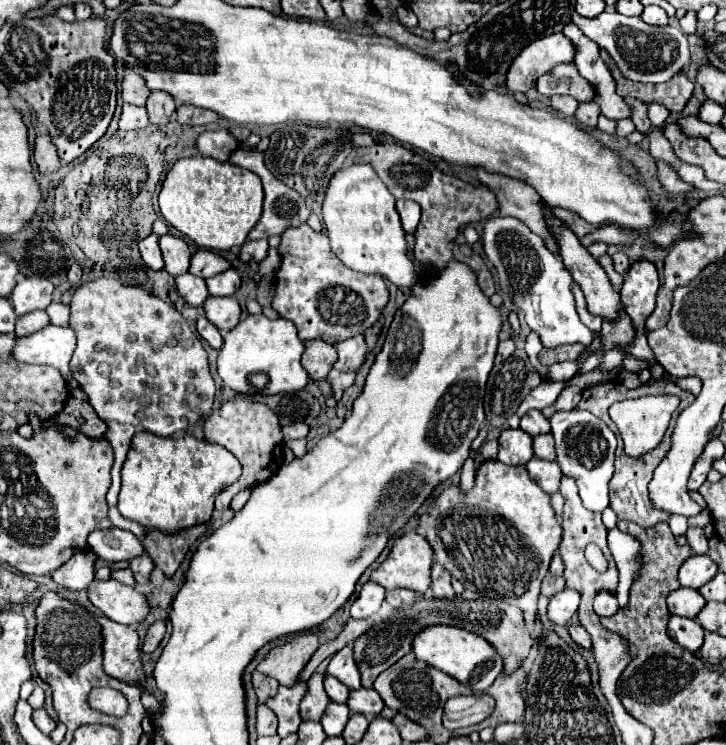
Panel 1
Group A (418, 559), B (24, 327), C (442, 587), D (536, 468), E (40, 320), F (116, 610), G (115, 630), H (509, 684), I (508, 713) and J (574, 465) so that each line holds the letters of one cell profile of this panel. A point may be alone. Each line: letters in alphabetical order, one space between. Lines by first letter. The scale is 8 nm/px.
A
B E
C
D
F
G
H I
J

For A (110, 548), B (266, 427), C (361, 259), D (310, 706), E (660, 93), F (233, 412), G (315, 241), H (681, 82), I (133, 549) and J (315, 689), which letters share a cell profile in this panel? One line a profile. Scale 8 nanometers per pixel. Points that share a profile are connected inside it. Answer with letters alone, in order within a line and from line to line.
A I
B F
C
D J
E H
G

